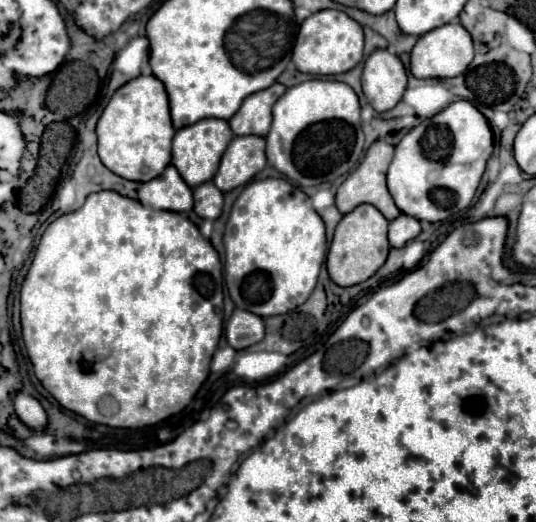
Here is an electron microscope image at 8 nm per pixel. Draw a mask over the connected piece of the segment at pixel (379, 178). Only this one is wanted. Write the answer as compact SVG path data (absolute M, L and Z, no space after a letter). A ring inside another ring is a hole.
M377 140L377 142L373 142L373 144L369 146L369 150L367 150L365 158L361 160L361 164L357 166L357 170L351 172L351 174L347 176L347 180L337 188L335 204L337 204L337 208L339 208L341 214L351 212L355 206L365 204L365 202L367 202L367 204L373 204L387 220L393 220L393 218L397 218L397 216L401 214L399 208L397 208L395 202L393 202L389 190L387 190L387 184L385 184L385 174L387 174L387 168L389 168L391 160L393 160L393 146L387 144L385 140Z

